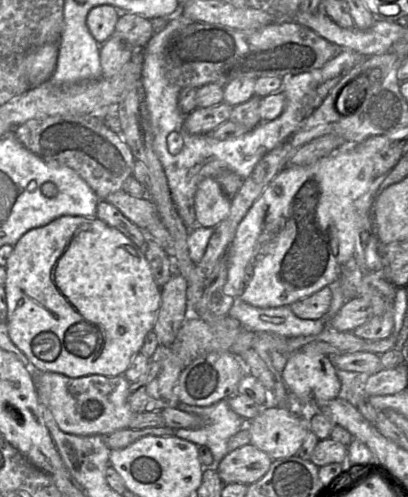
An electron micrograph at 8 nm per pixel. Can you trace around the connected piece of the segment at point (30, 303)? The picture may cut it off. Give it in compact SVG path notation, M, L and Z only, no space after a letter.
M66 215L47 225L31 229L13 246L5 269L4 288L7 302L7 319L5 322L8 327L8 334L12 343L28 358L28 365L36 372L54 372L70 378L88 375L121 376L130 366L133 357L140 352L146 335L154 328L156 315L161 305L161 289L154 280L150 264L144 255L144 248L139 248L122 232L97 217Z

